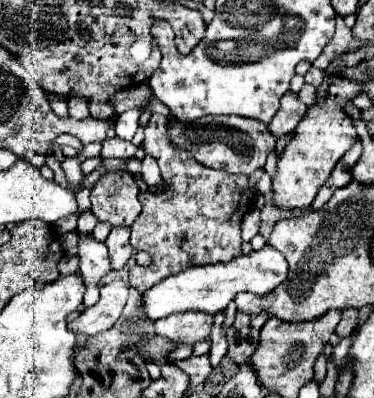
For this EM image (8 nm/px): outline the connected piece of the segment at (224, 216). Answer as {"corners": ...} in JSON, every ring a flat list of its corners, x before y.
{"corners":[[158,113,150,117,148,127,144,129,144,151,158,159,160,171,170,189,138,195,142,213,130,227,130,241,136,251,150,253,152,265,132,267,130,285,142,293,154,283,178,275,178,271,184,271,186,267,226,263,240,255,240,223,242,217,254,209,254,195,248,191,248,177,234,177,226,175,226,171,200,167,200,163,194,163,186,151,178,151,178,147,166,139,166,131,168,119]]}

